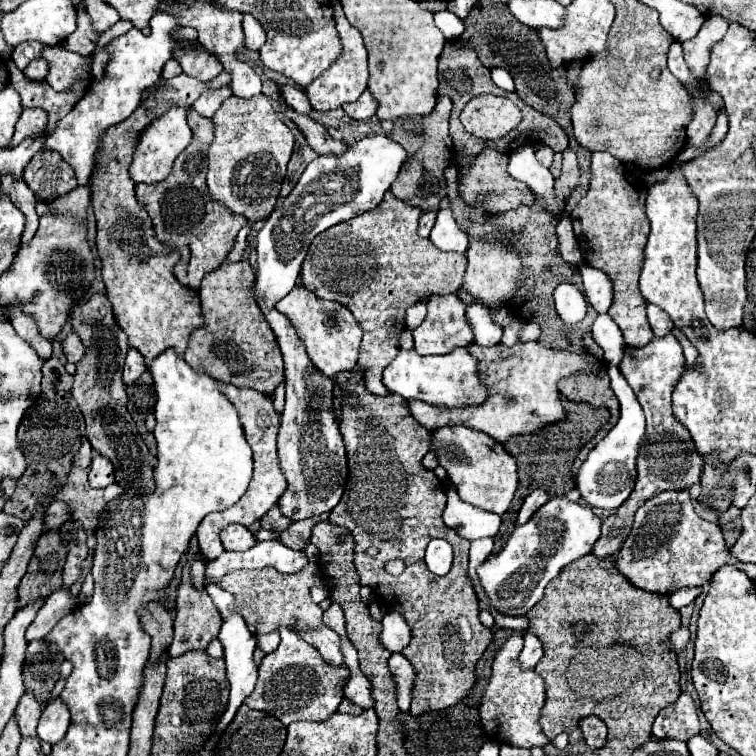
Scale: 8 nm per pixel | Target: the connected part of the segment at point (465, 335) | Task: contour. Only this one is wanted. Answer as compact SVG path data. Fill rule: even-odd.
M456 294L450 296L432 296L432 302L428 302L428 314L424 322L412 330L414 336L414 350L422 356L428 354L448 354L454 348L470 344L472 330L468 330L468 322L464 318L464 304Z

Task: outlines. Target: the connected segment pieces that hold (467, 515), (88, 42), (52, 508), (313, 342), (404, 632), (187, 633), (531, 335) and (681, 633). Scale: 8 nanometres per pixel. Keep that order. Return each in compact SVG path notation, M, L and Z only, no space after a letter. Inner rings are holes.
M454 486L446 492L448 504L444 510L444 524L448 528L458 530L458 536L466 540L480 540L480 538L492 538L496 536L500 528L500 516L494 512L480 512L476 506L460 500Z
M78 10L78 22L76 22L76 30L64 40L64 48L66 50L72 50L72 52L78 52L86 58L90 58L92 54L92 44L96 44L96 38L100 34L96 34L92 30L92 22L88 18L88 12L86 10Z
M62 500L52 502L52 504L46 508L46 512L44 512L44 528L42 528L42 532L62 526L68 516L70 516L70 510L66 508L66 504L64 504Z
M298 282L288 296L284 296L278 304L276 310L282 312L284 316L290 318L292 326L298 332L298 338L302 340L312 364L328 378L342 370L352 370L356 366L358 358L358 348L360 348L360 326L352 318L352 312L342 306L340 302L330 302L330 300L320 300L314 292L302 286Z
M388 612L382 620L382 632L378 638L382 646L388 648L390 652L400 652L408 644L408 638L410 638L408 624L404 622L404 618L400 618L400 614Z
M184 566L182 582L178 586L178 598L176 598L176 616L174 616L174 640L168 648L168 656L176 658L182 656L188 650L206 650L206 646L218 636L222 622L216 606L212 604L210 596L200 590L192 590L192 584L188 582L188 566Z
M528 322L524 326L524 330L520 332L520 342L528 342L528 340L538 340L540 336L540 326L536 322Z
M680 626L676 632L670 634L670 648L672 648L672 652L674 652L676 656L680 656L682 650L686 648L688 640L690 640L690 630L688 630L688 626Z

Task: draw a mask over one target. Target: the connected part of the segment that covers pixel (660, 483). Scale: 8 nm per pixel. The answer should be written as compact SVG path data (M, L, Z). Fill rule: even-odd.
M666 334L662 338L654 338L650 344L642 346L642 348L626 346L624 358L618 368L624 374L624 378L628 380L628 384L632 386L632 390L636 392L638 402L646 414L646 436L644 436L644 446L640 448L638 462L636 462L638 480L636 480L632 498L628 498L628 502L624 502L624 506L620 506L614 514L610 514L602 522L602 536L598 538L598 542L592 548L592 556L600 558L600 560L616 554L616 550L622 546L624 538L630 534L632 518L634 518L636 510L648 498L652 498L652 494L662 492L662 490L686 490L686 488L694 486L700 480L702 464L704 464L704 462L700 462L700 454L696 454L696 450L692 450L692 440L688 438L688 430L684 430L680 426L680 422L676 422L676 418L672 414L672 404L670 404L672 390L684 370L684 354L682 354L680 342L672 334Z

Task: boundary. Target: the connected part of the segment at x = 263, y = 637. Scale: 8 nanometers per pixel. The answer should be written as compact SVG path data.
M276 630L276 632L268 632L268 634L260 634L260 636L256 636L256 638L258 638L260 650L264 650L266 654L268 654L268 652L274 652L274 650L278 648L278 644L280 644L280 634L278 634L278 630Z

